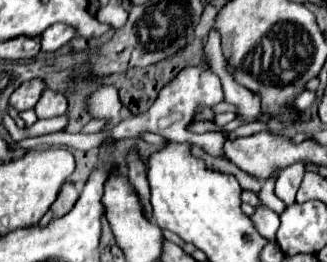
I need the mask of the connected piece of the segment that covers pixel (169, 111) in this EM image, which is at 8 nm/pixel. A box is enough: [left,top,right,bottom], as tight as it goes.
[64,67,228,161]

